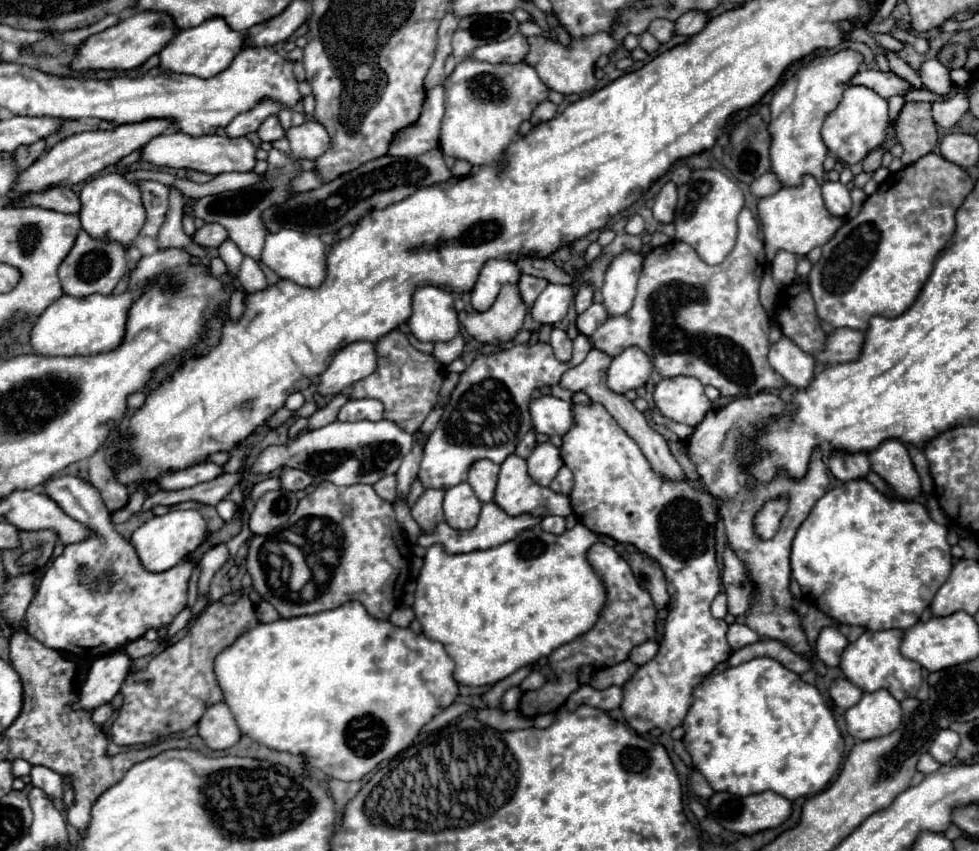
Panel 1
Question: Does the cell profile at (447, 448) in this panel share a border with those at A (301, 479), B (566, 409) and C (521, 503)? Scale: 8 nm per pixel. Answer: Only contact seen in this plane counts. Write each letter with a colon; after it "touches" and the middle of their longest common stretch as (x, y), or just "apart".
A: apart
B: touches (530, 414)
C: touches (507, 457)

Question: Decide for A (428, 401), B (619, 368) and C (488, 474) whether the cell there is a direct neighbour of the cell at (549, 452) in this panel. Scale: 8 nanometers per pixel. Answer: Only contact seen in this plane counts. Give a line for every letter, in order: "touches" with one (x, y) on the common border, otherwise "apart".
A: apart
B: apart
C: apart

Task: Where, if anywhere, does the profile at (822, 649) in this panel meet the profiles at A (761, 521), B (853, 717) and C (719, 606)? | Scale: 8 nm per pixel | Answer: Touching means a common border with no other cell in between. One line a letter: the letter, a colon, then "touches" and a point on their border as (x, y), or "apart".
A: apart
B: apart
C: apart

